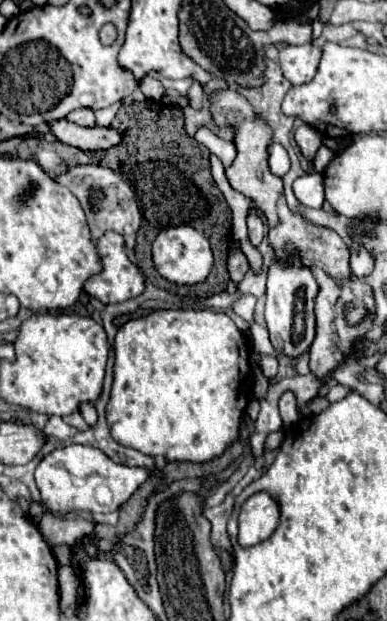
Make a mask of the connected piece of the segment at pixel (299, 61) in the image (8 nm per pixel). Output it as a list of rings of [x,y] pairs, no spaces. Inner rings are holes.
[[[317,43],[307,45],[287,45],[279,51],[279,65],[291,85],[307,83],[315,77],[321,59],[321,47]]]

